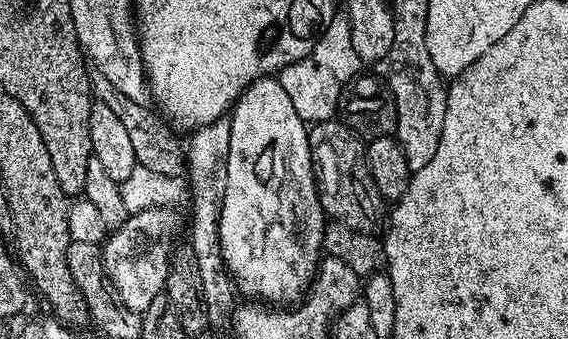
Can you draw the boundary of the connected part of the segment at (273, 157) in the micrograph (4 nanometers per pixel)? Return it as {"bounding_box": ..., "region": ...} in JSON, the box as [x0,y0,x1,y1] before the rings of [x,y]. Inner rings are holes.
{"bounding_box":[219,76,325,307],"region":[[[278,76],[262,77],[257,79],[241,94],[233,108],[230,110],[231,130],[229,131],[229,153],[228,153],[228,183],[225,188],[224,203],[221,207],[221,217],[219,225],[220,253],[223,256],[223,263],[234,284],[234,288],[244,293],[244,298],[254,299],[259,303],[270,303],[275,307],[291,307],[296,304],[306,294],[310,284],[315,279],[315,274],[319,268],[321,254],[323,253],[323,230],[325,228],[325,214],[323,205],[319,202],[317,192],[317,182],[315,180],[315,167],[311,159],[311,148],[307,138],[309,129],[297,115],[293,103],[289,99],[289,94],[285,92],[285,87],[280,83]]]}

